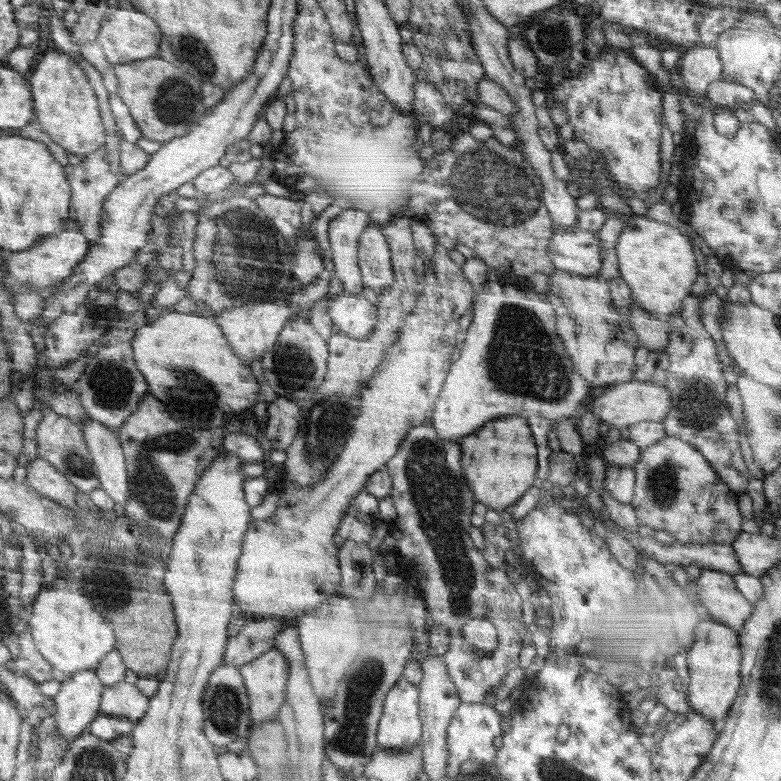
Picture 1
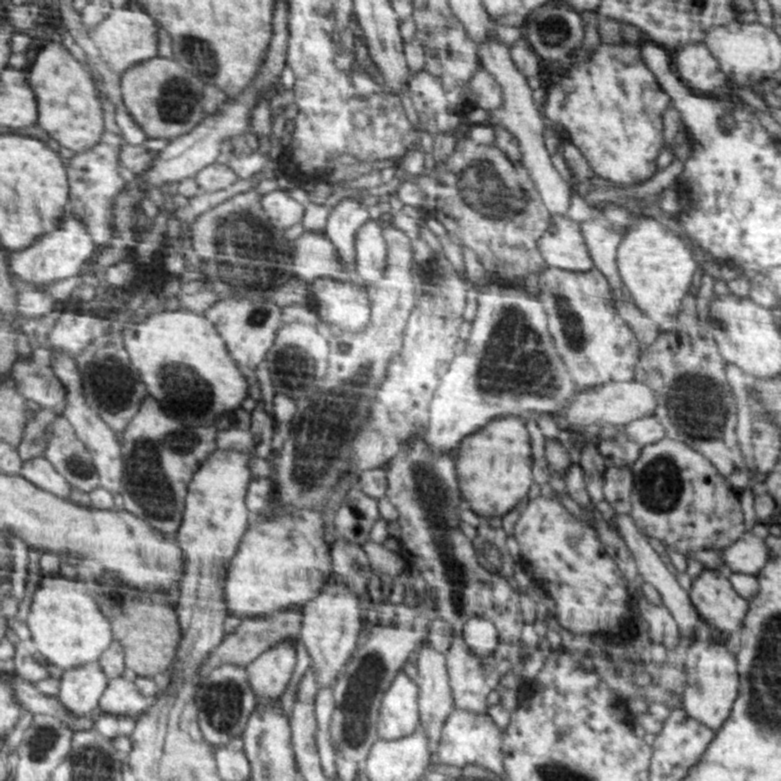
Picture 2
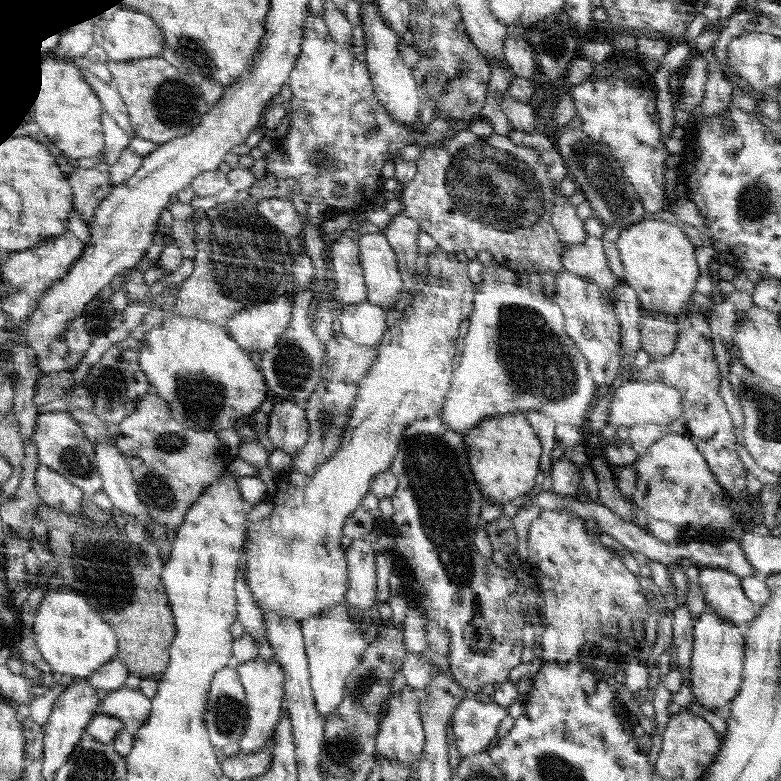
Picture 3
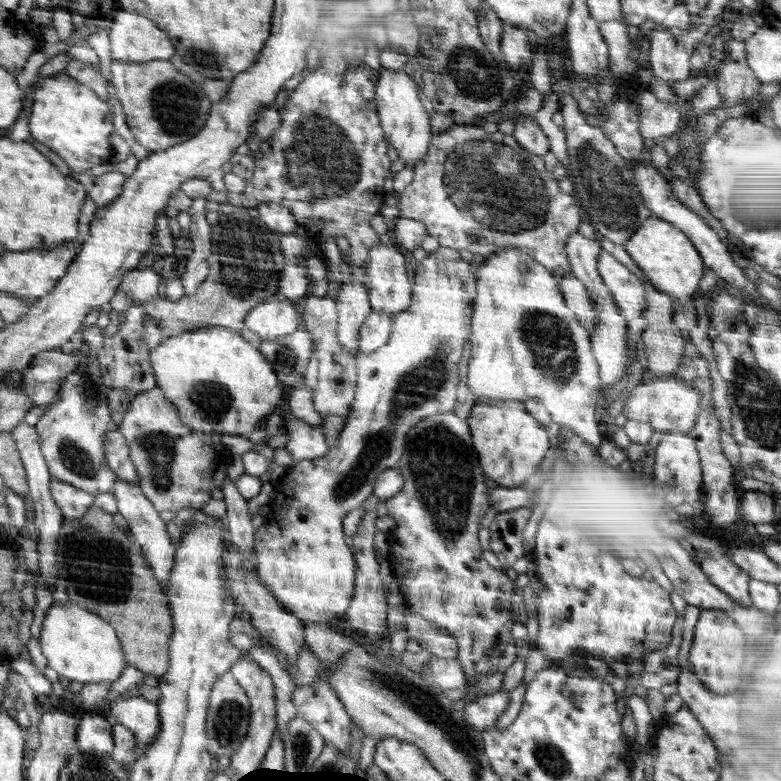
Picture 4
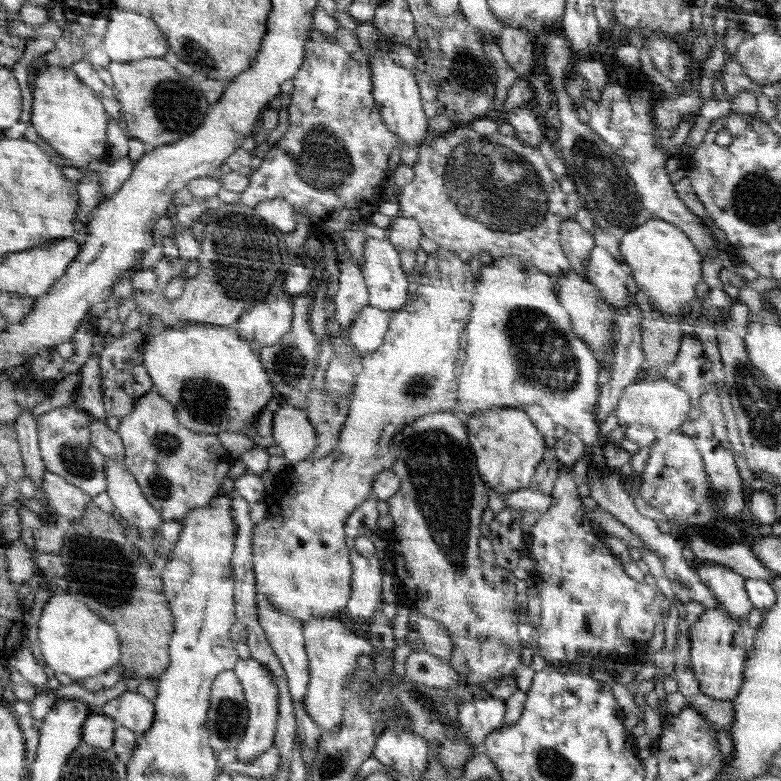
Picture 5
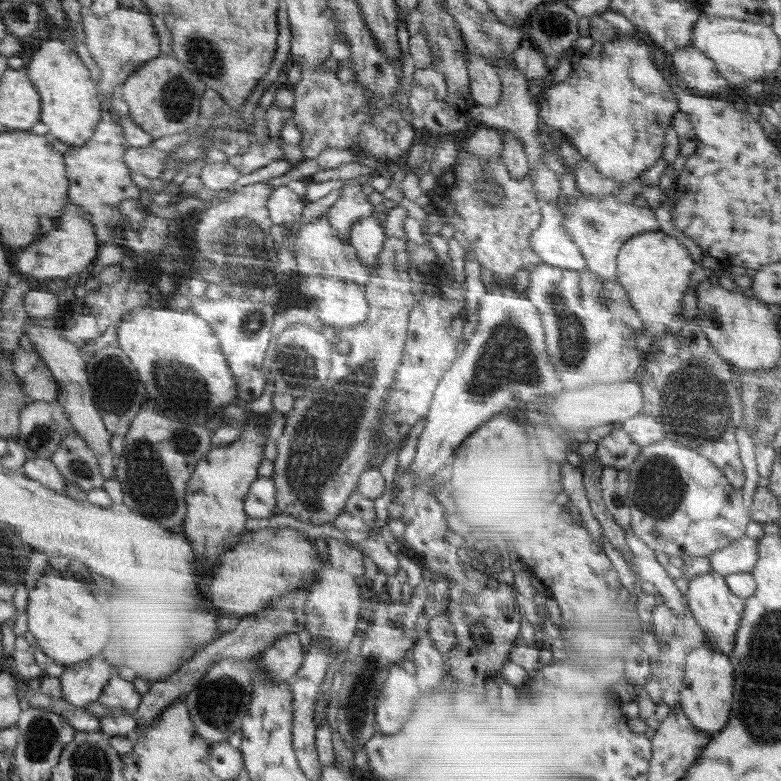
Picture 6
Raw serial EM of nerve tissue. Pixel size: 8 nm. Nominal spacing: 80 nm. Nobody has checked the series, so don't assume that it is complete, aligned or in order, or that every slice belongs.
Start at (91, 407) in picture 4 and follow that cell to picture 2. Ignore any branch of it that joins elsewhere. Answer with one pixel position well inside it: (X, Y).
(69, 455)

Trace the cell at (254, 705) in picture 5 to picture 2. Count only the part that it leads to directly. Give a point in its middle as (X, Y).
(270, 675)

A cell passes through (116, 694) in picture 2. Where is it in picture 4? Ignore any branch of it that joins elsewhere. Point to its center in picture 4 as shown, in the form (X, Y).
(139, 714)

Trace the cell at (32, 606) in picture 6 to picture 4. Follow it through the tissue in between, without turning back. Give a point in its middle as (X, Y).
(83, 647)

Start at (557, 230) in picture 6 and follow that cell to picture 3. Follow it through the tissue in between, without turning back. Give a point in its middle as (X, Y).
(590, 261)

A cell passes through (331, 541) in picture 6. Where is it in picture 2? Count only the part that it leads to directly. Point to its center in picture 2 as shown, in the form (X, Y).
(349, 561)

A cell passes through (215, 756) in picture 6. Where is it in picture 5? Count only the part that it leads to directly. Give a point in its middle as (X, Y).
(269, 764)

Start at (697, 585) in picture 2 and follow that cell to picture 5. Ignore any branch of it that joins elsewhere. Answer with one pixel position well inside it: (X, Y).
(729, 587)

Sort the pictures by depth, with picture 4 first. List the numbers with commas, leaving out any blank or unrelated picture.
4, 5, 3, 1, 2, 6

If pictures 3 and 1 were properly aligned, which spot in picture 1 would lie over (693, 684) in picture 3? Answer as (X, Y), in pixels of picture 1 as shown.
(693, 684)

